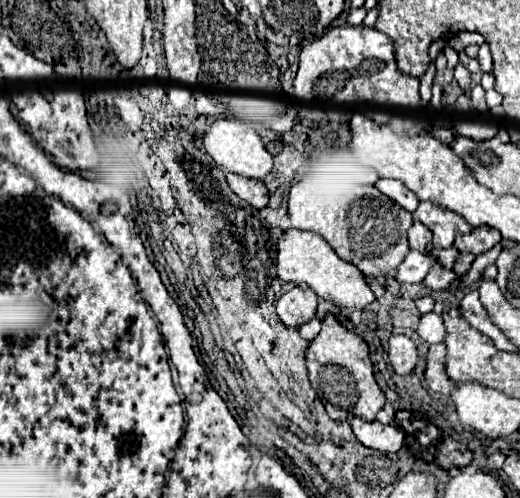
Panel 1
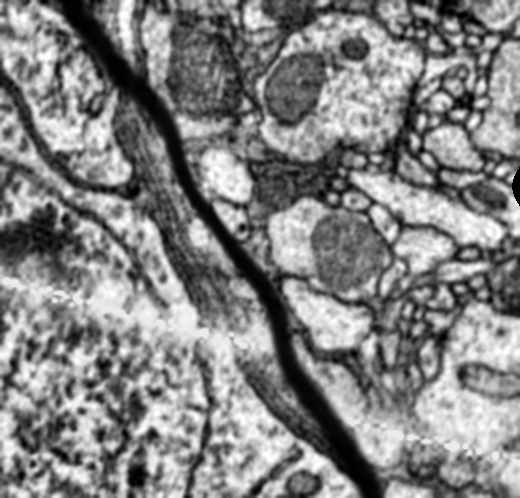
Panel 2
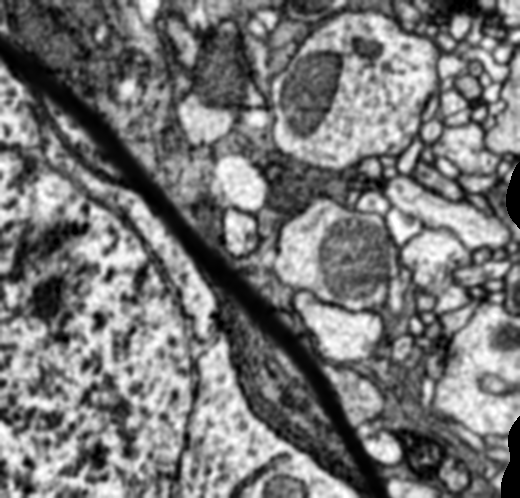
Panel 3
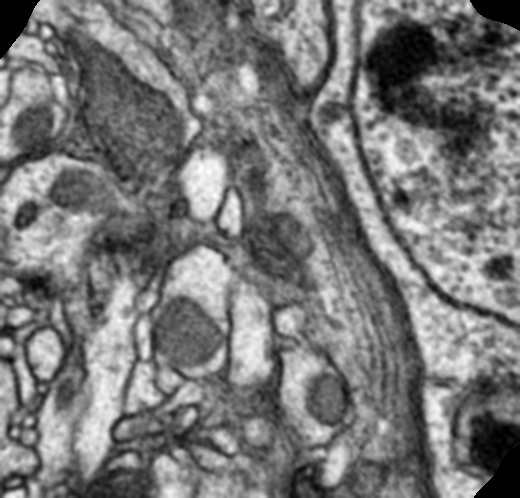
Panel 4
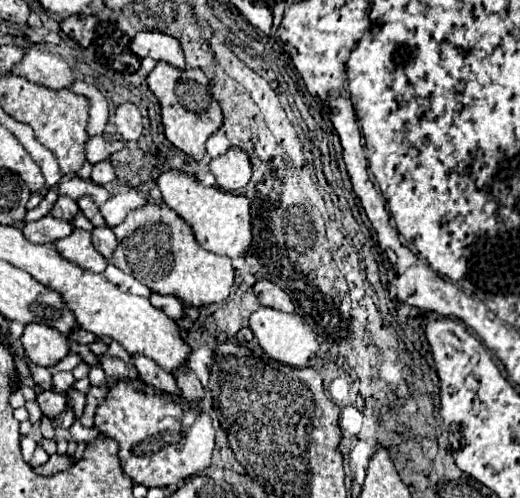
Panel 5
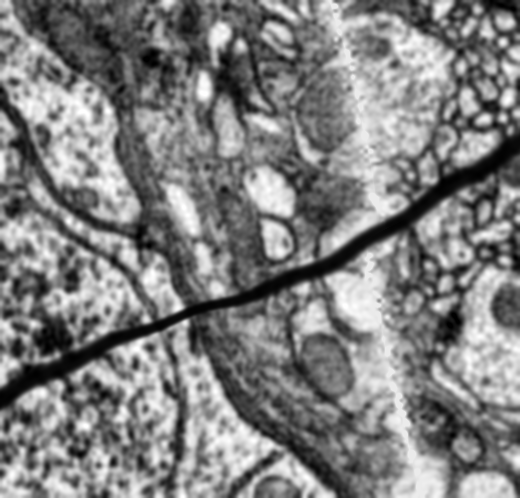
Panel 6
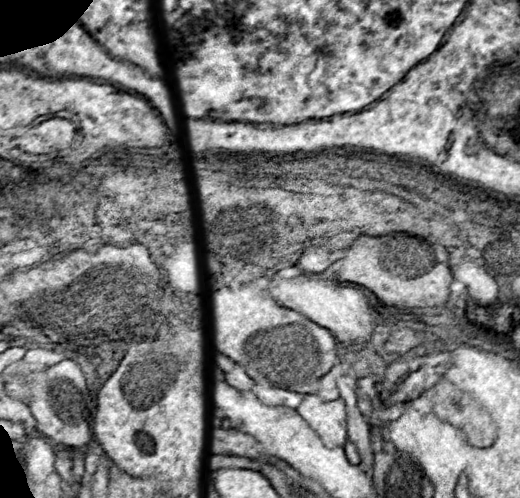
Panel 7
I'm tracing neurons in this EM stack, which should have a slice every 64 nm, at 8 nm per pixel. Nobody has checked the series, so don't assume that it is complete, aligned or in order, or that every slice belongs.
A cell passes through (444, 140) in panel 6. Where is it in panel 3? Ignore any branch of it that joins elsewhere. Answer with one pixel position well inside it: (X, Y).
(431, 130)

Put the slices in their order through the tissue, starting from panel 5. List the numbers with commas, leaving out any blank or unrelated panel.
5, 1, 4, 7, 2, 3, 6

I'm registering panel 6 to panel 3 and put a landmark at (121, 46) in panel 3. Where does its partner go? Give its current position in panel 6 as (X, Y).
(142, 49)

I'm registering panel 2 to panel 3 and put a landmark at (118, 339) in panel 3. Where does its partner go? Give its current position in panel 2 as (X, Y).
(130, 339)

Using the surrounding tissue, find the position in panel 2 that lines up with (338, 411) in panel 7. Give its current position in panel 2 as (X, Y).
(420, 264)

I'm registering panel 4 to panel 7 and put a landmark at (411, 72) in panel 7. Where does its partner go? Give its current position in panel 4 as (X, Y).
(490, 316)

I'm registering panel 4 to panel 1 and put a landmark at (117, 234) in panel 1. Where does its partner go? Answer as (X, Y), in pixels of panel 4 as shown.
(345, 134)

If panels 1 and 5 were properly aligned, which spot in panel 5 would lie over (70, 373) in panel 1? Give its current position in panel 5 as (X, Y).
(456, 127)

